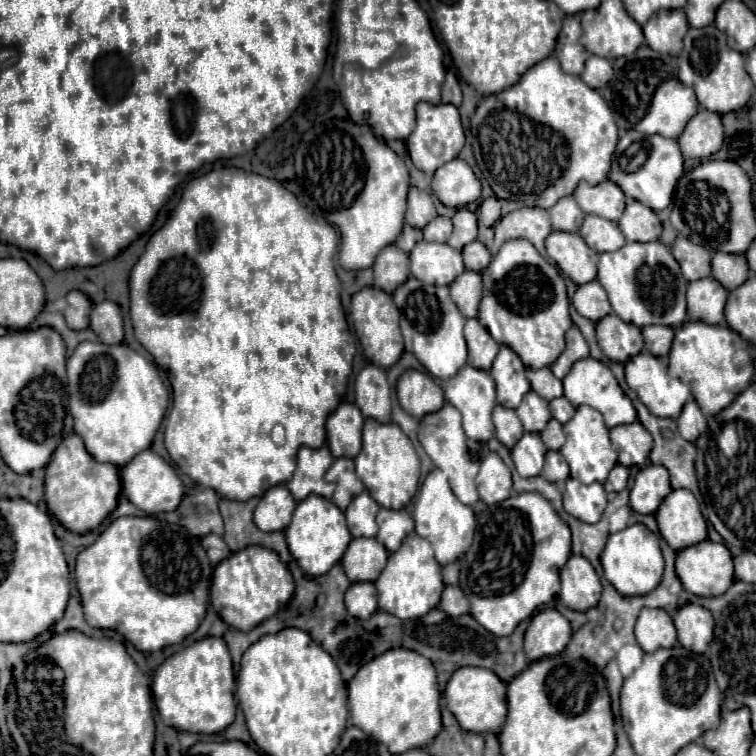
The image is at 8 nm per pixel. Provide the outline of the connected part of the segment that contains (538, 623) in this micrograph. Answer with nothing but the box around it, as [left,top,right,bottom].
[524,609,572,661]

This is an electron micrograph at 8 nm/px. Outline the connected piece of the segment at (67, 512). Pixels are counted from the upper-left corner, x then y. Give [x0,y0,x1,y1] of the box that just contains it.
[44,435,120,533]

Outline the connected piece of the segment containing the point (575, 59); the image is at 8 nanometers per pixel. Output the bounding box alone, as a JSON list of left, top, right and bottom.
[554,15,590,75]

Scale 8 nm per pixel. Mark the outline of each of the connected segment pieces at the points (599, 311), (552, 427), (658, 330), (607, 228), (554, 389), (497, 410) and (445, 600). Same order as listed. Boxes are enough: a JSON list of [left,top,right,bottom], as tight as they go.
[[572,279,612,321],[540,419,564,449],[642,325,674,357],[580,215,626,253],[528,367,562,401],[492,405,524,449],[440,585,470,617]]

